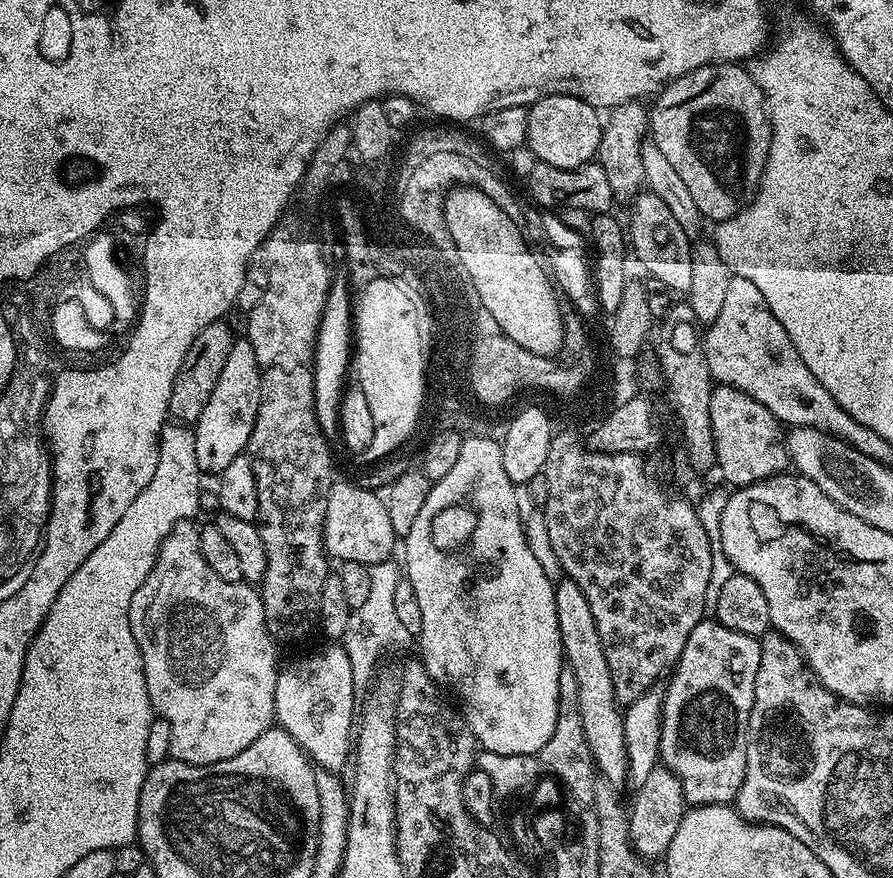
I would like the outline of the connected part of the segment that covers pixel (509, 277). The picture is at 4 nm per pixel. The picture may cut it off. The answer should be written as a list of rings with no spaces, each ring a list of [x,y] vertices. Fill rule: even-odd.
[[[457,186],[445,196],[444,217],[480,305],[523,350],[553,357],[563,346],[563,318],[558,296],[549,273],[544,273],[539,258],[524,245],[519,223],[486,198],[486,194],[471,186]]]

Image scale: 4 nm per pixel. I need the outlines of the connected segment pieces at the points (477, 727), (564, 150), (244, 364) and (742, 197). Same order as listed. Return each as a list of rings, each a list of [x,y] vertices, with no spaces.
[[[468,434],[464,436],[462,442],[462,451],[458,454],[458,459],[454,461],[452,467],[446,474],[446,478],[435,481],[429,487],[428,497],[425,504],[422,505],[422,510],[418,514],[418,518],[414,521],[414,527],[411,528],[410,534],[403,537],[402,552],[404,548],[404,560],[402,559],[403,567],[406,569],[406,579],[410,582],[410,586],[414,586],[414,594],[418,594],[418,607],[422,610],[422,631],[418,637],[420,643],[420,656],[424,669],[428,671],[428,676],[438,686],[449,688],[454,695],[460,699],[458,703],[459,711],[462,713],[465,724],[468,725],[472,731],[472,737],[476,739],[477,745],[485,752],[493,752],[494,754],[526,754],[527,756],[536,756],[542,750],[542,746],[546,746],[550,734],[554,734],[554,722],[558,722],[558,678],[562,674],[562,670],[566,666],[564,658],[564,647],[562,646],[562,638],[558,634],[558,610],[554,610],[554,580],[546,574],[546,570],[542,570],[542,566],[538,566],[537,560],[534,558],[534,553],[530,550],[530,546],[526,542],[526,534],[524,533],[524,526],[520,518],[520,505],[522,503],[521,497],[516,497],[518,492],[517,485],[510,482],[510,477],[506,475],[506,470],[502,466],[502,450],[500,449],[500,440],[494,438],[491,440],[488,434]]]
[[[543,96],[528,108],[528,148],[541,164],[577,168],[600,151],[602,116],[577,96]]]
[[[246,338],[233,339],[230,355],[226,358],[222,374],[214,386],[214,394],[210,394],[206,410],[202,410],[194,425],[194,454],[198,454],[201,473],[219,474],[247,449],[254,422],[258,418],[261,375],[258,358],[254,358],[254,346],[250,346]]]
[[[736,62],[703,64],[665,84],[654,103],[656,105],[650,108],[651,143],[656,144],[670,166],[674,166],[686,190],[690,190],[690,198],[694,198],[694,206],[698,206],[701,217],[705,221],[719,222],[737,216],[756,197],[772,141],[768,108],[751,71]]]

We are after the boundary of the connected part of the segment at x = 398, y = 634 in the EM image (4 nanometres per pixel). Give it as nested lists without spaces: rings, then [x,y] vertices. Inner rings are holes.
[[[395,559],[383,560],[370,567],[370,591],[366,603],[352,609],[350,622],[346,622],[346,630],[342,637],[342,645],[350,660],[350,669],[353,674],[353,690],[362,694],[372,680],[376,662],[380,654],[394,644],[409,643],[408,631],[403,628],[402,622],[396,617],[394,607],[394,586],[402,579],[402,568]]]

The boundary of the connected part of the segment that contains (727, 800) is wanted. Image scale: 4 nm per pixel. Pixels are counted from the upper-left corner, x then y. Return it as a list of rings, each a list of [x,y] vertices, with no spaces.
[[[712,618],[700,621],[676,663],[664,696],[660,721],[660,760],[663,767],[680,780],[684,799],[689,805],[731,805],[746,778],[746,738],[748,715],[754,706],[754,678],[758,678],[760,641],[738,630],[730,630]]]

